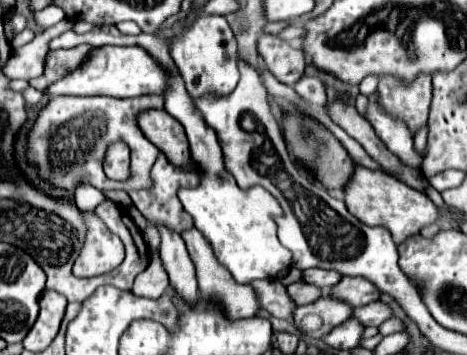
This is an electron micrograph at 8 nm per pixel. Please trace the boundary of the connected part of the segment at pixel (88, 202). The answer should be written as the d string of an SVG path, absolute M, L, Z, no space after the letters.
M79 183L75 187L75 195L73 195L73 199L81 211L93 211L101 203L103 197L105 195L89 183Z

